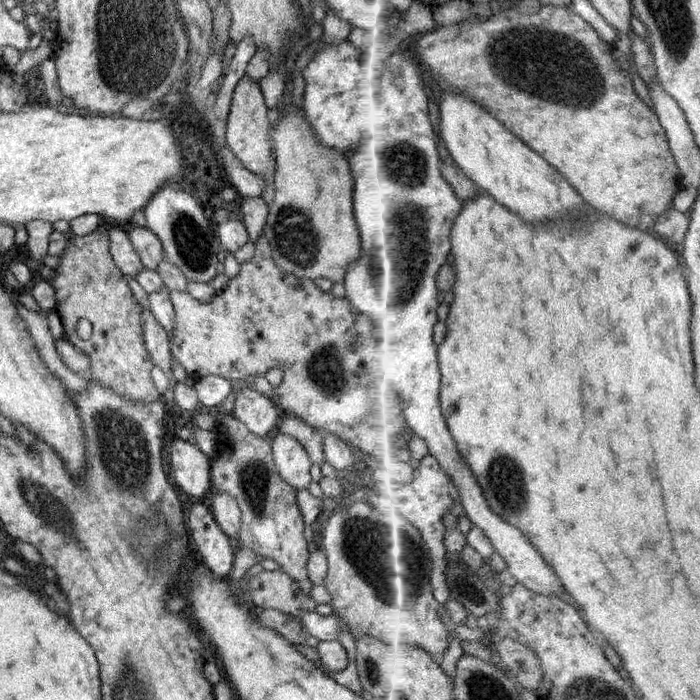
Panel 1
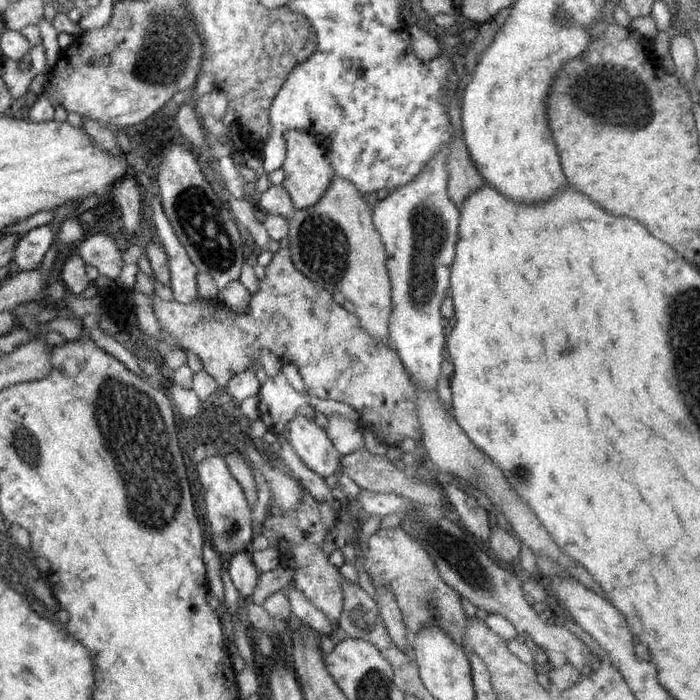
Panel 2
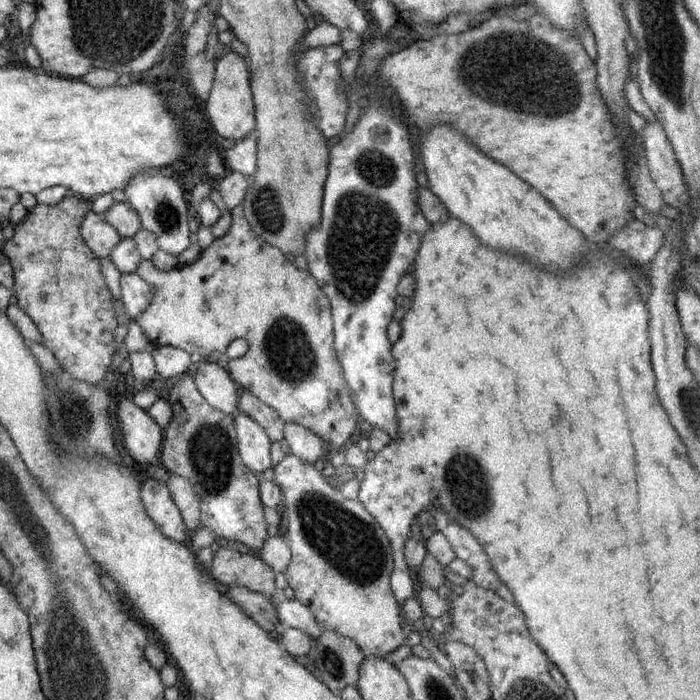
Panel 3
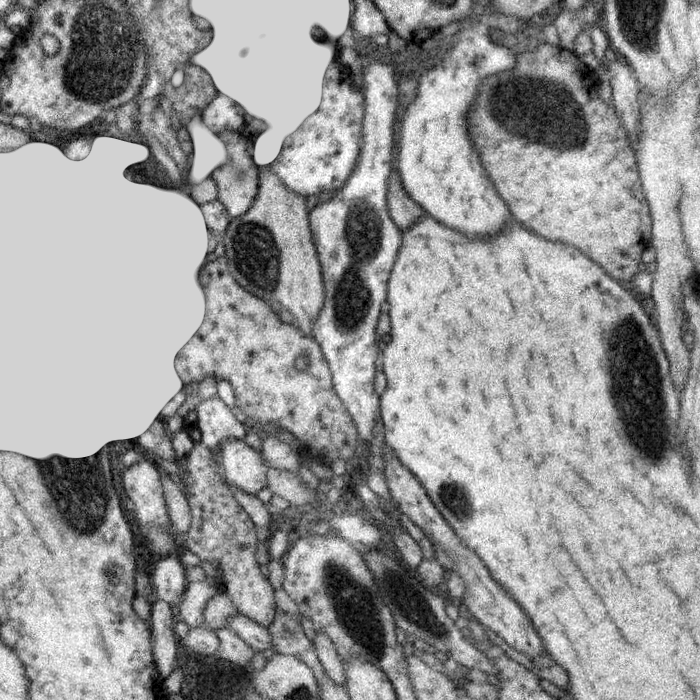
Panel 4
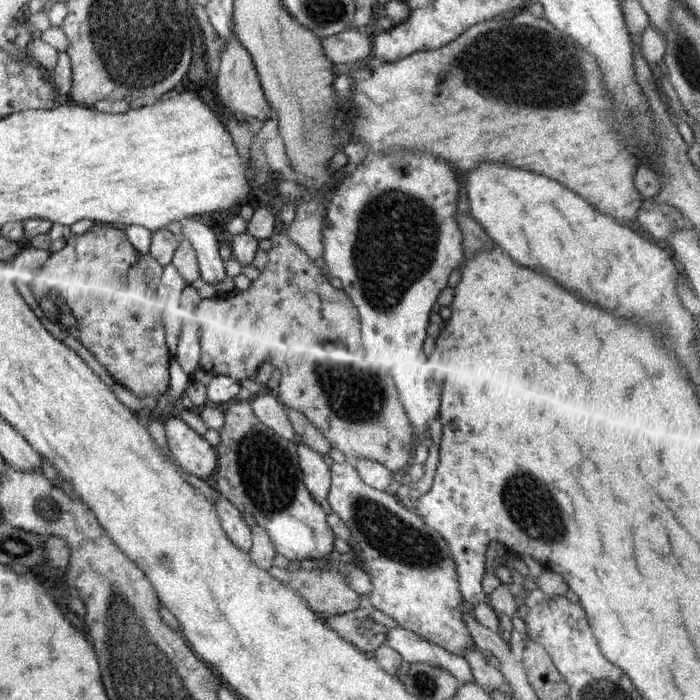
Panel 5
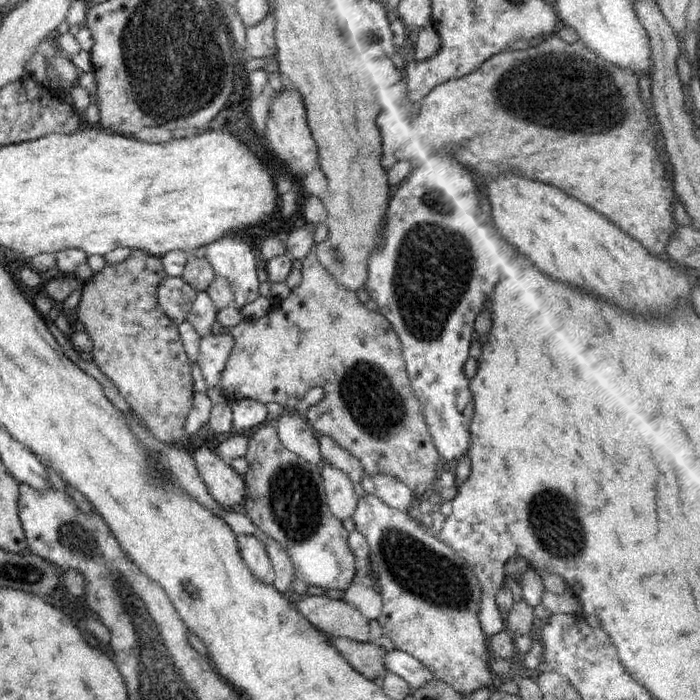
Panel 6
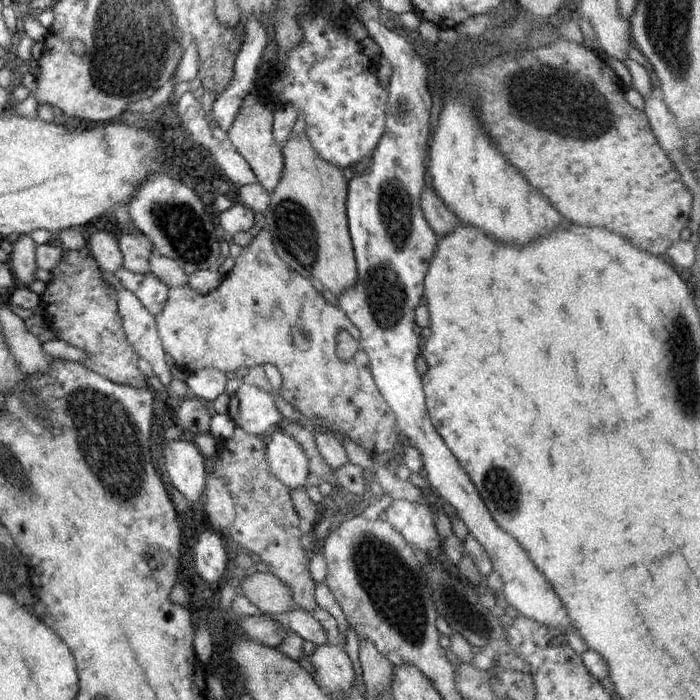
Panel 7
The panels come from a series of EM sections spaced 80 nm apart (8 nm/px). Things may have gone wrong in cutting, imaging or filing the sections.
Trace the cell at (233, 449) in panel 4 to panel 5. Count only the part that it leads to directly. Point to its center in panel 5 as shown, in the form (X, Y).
(316, 473)

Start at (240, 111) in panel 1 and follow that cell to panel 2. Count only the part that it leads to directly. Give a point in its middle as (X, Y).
(308, 173)

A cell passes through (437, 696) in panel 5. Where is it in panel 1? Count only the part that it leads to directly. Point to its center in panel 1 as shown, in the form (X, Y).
(375, 663)

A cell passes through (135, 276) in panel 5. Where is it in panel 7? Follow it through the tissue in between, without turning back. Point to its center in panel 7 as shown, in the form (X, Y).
(104, 248)

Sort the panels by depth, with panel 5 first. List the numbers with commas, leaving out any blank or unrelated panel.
5, 6, 3, 1, 7, 4, 2

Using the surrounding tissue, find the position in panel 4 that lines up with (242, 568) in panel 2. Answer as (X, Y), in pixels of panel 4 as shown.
(167, 579)

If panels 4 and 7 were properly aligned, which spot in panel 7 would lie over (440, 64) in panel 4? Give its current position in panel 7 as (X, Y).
(471, 49)

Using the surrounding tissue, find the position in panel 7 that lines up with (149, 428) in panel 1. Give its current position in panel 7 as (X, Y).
(137, 417)

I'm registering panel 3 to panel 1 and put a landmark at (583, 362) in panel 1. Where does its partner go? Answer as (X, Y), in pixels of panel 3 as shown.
(544, 367)

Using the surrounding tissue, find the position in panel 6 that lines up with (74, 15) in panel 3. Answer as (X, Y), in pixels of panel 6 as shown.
(128, 75)

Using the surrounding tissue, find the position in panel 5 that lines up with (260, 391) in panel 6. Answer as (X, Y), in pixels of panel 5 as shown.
(235, 368)

